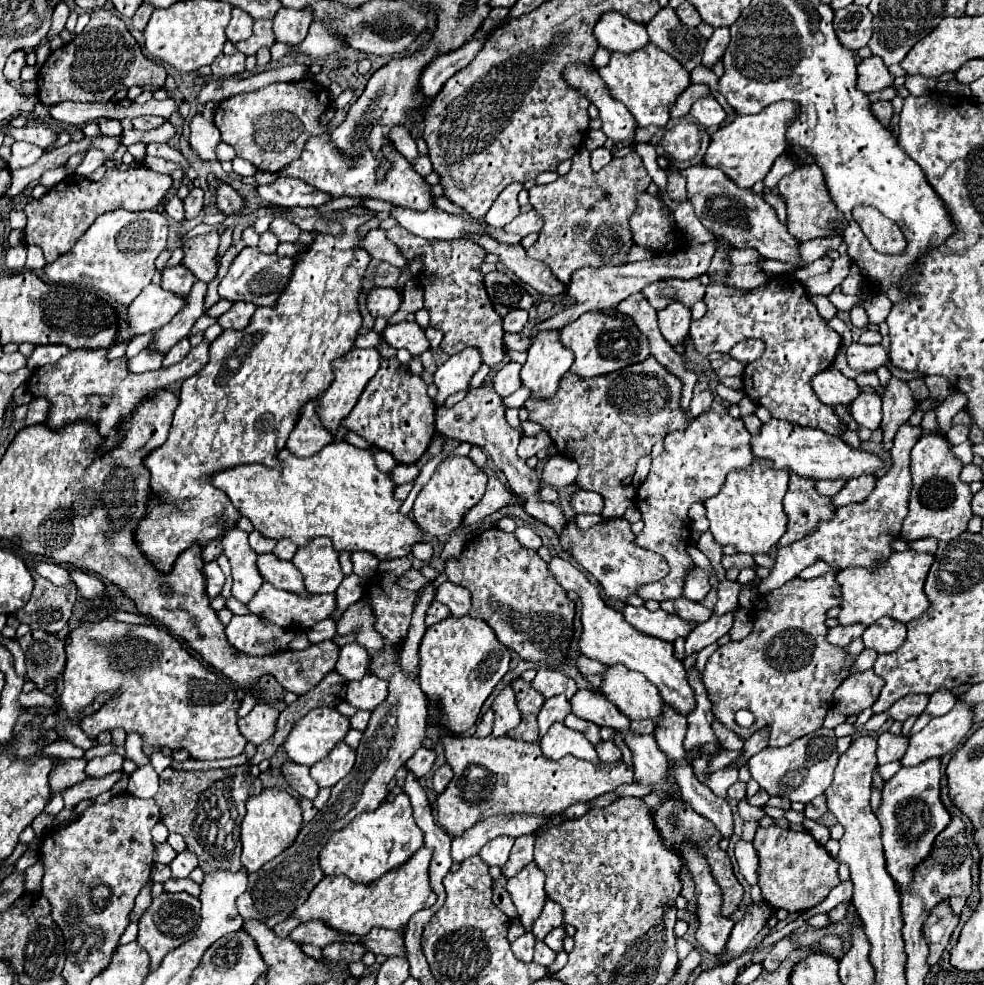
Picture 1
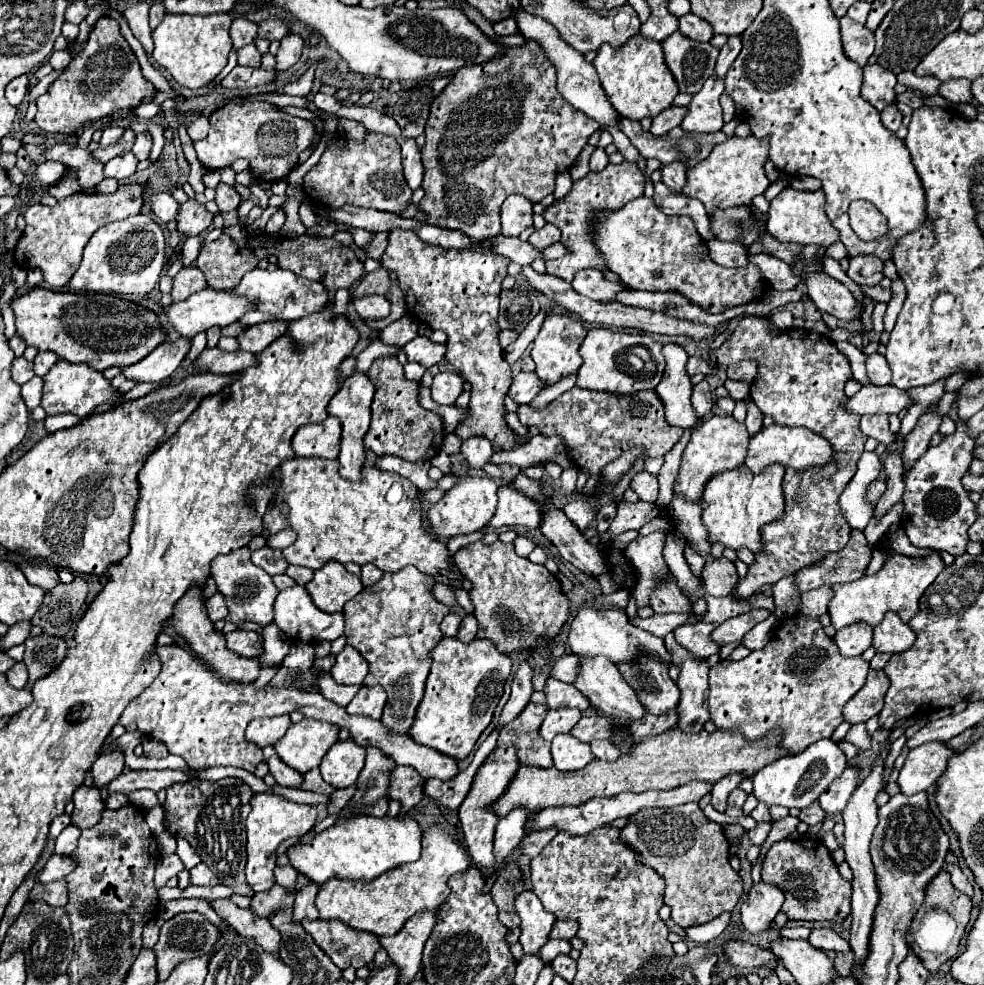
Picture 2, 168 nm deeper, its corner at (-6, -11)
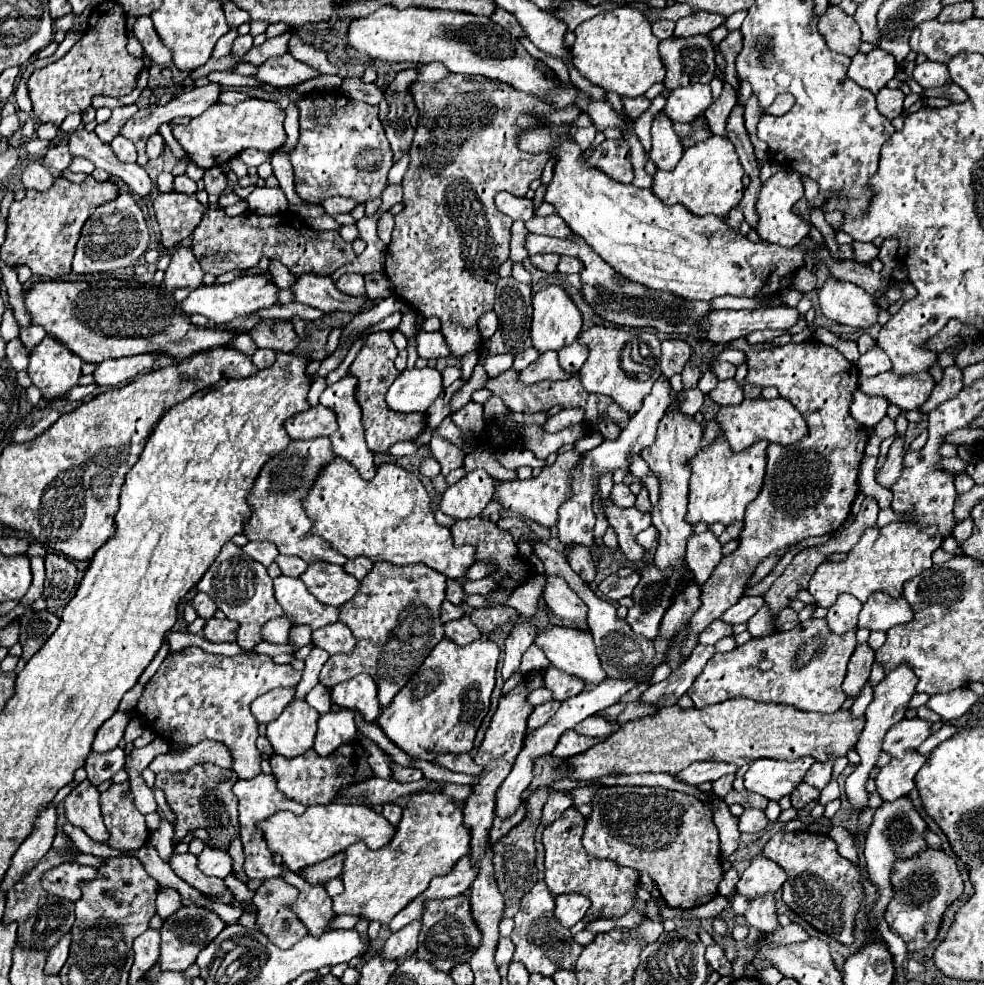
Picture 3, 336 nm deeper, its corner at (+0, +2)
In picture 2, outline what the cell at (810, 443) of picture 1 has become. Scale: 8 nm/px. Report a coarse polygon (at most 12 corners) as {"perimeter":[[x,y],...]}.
{"perimeter":[[772,424],[750,438],[746,466],[820,468],[834,448],[808,428]]}

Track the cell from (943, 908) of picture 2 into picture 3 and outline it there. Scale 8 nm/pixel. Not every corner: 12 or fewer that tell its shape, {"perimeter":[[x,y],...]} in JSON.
{"perimeter":[[954,859],[896,861],[884,919],[908,951],[934,941],[964,889]]}

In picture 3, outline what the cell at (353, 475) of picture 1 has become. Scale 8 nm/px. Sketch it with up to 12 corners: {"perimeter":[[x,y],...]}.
{"perimeter":[[338,457],[304,499],[310,533],[348,559],[464,577],[422,481],[392,463],[364,481]]}

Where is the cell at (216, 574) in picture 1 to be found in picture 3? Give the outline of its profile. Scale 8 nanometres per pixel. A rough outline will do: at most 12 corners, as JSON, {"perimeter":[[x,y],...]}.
{"perimeter":[[200,591],[192,597],[192,607],[202,619],[216,613],[214,601]]}

